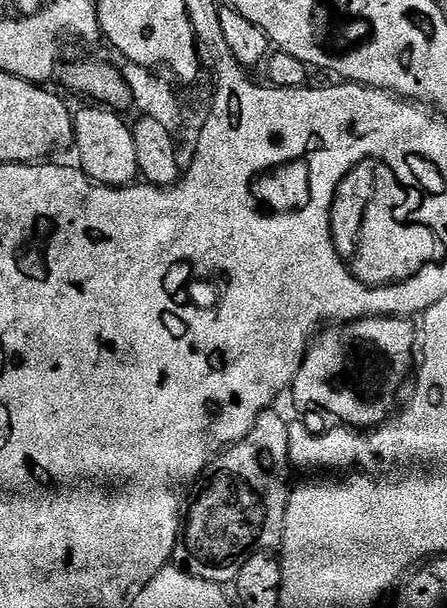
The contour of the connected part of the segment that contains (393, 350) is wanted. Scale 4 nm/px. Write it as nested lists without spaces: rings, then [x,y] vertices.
[[[373,315],[367,319],[353,319],[351,321],[341,322],[339,325],[329,326],[321,330],[308,344],[308,351],[304,354],[304,363],[298,369],[296,380],[292,382],[291,390],[296,391],[296,395],[304,403],[313,403],[316,407],[325,407],[334,418],[340,419],[341,424],[347,425],[352,429],[375,429],[388,422],[390,416],[397,410],[396,394],[400,391],[400,386],[404,382],[409,382],[410,376],[414,371],[414,356],[418,351],[418,331],[411,327],[409,320],[404,317],[394,315]]]

